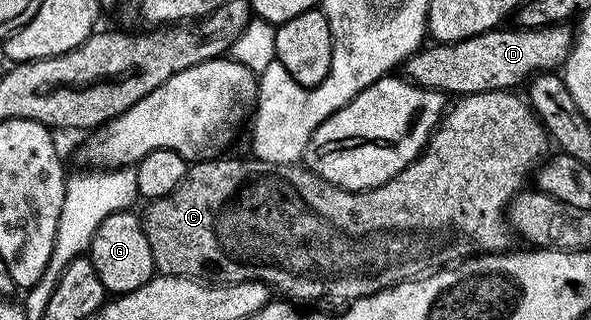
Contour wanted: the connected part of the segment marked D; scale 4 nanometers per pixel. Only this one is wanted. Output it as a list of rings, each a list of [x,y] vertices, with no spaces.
[[[539,26],[504,30],[497,28],[468,37],[464,41],[435,43],[416,51],[404,64],[405,75],[417,86],[441,90],[445,94],[463,96],[478,92],[515,89],[532,75],[559,69],[574,44],[568,26]]]

